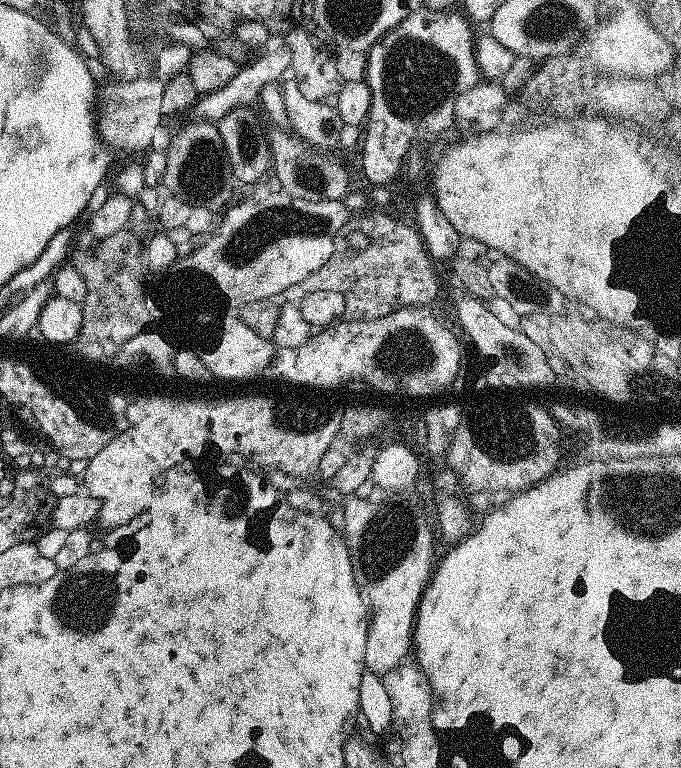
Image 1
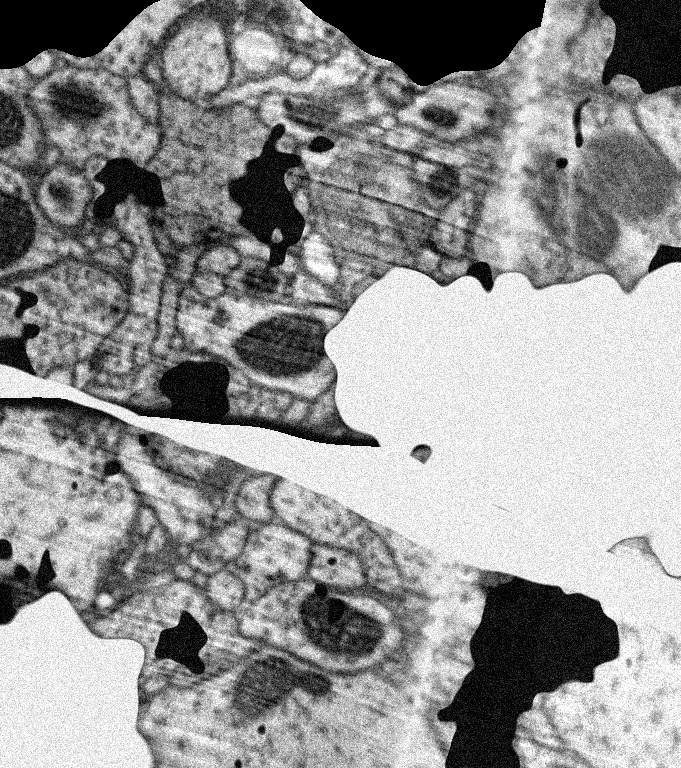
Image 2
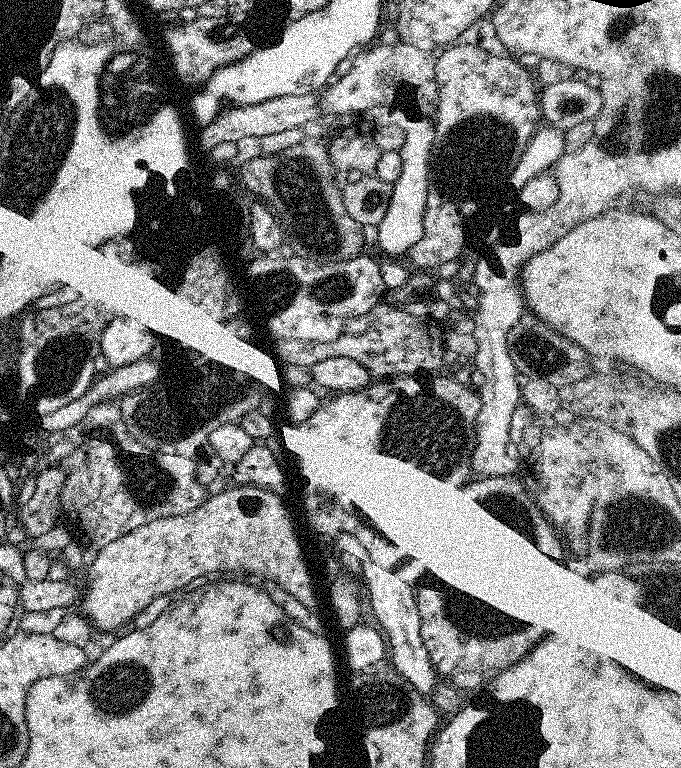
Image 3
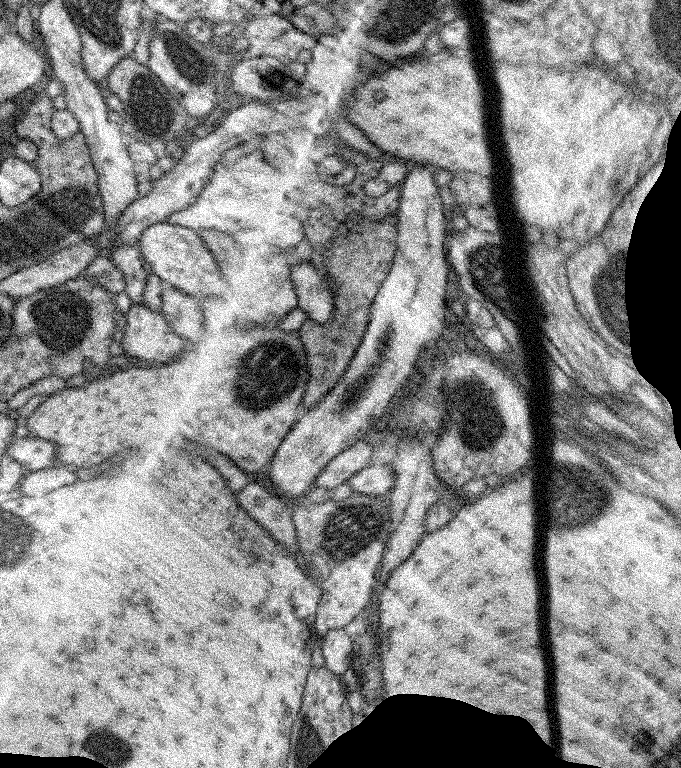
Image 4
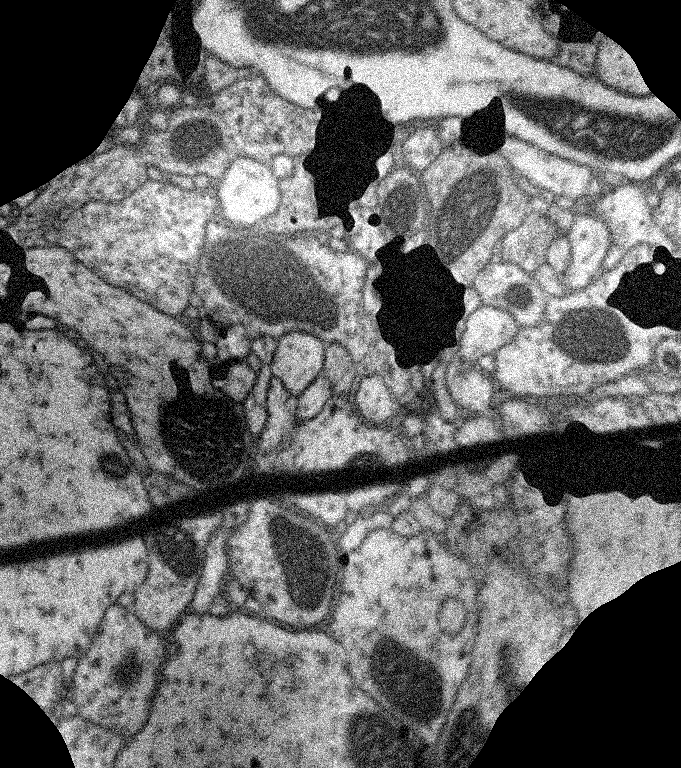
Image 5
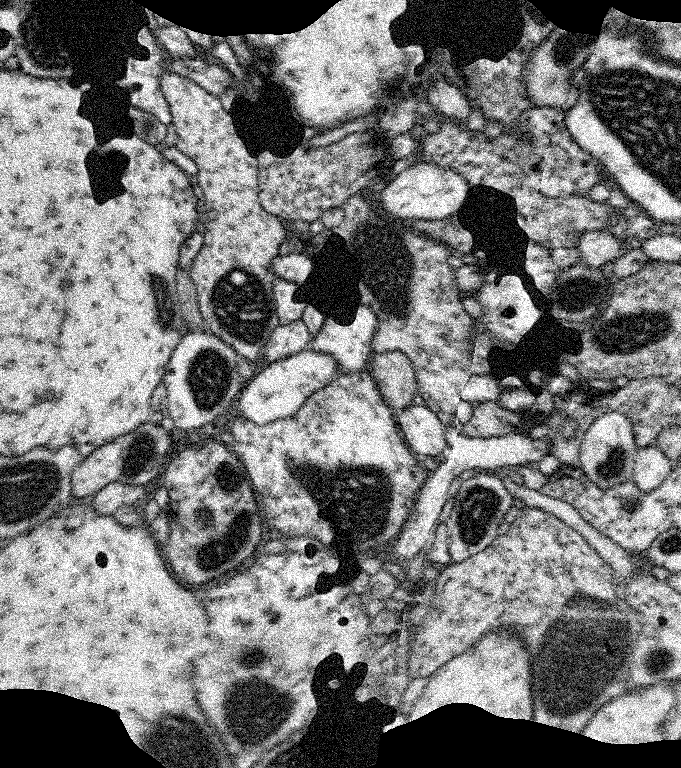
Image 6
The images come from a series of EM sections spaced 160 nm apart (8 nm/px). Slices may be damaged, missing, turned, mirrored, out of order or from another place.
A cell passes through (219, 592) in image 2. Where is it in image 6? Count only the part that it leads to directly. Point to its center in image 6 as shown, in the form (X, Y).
(297, 266)

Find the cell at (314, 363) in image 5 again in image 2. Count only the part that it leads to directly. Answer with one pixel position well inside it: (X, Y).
(316, 502)

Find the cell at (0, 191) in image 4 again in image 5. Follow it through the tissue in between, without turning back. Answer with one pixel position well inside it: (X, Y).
(249, 189)

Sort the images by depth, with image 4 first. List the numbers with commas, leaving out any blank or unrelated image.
4, 1, 3, 5, 6, 2

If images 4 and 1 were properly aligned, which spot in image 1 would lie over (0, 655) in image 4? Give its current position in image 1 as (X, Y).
(68, 722)

